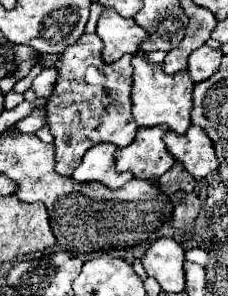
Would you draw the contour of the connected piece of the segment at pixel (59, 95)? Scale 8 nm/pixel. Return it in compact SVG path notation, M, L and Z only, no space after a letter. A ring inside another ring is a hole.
M84 34L54 62L58 78L50 98L46 100L46 114L56 146L56 172L62 176L72 176L86 150L90 150L94 144L112 142L118 148L124 148L134 140L138 130L130 112L132 56L126 54L118 62L106 64L100 52L102 40L98 34Z

